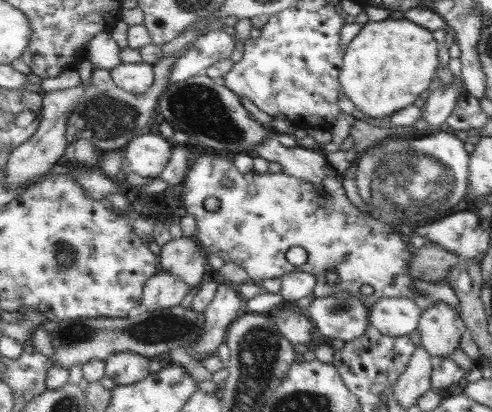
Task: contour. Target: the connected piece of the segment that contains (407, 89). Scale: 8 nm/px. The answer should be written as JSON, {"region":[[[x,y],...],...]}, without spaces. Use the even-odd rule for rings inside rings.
{"region":[[[409,20],[368,21],[343,50],[338,81],[360,117],[383,118],[409,107],[434,76],[437,43],[425,28]]]}

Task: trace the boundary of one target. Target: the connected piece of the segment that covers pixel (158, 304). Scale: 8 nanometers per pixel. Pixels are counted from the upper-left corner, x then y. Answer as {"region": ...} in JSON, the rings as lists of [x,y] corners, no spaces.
{"region":[[[161,268],[145,285],[142,308],[156,311],[176,307],[185,300],[187,292],[188,284],[185,284],[180,276],[172,275],[168,270]]]}

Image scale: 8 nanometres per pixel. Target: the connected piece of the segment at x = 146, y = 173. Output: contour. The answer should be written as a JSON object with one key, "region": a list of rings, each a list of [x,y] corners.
{"region":[[[155,130],[146,131],[126,145],[127,169],[145,178],[159,177],[168,166],[173,149],[171,139],[164,138]]]}

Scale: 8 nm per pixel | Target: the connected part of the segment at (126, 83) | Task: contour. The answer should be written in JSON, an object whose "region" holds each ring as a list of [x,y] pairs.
{"region":[[[121,63],[110,70],[119,88],[131,94],[144,94],[153,87],[153,65],[149,63]]]}

